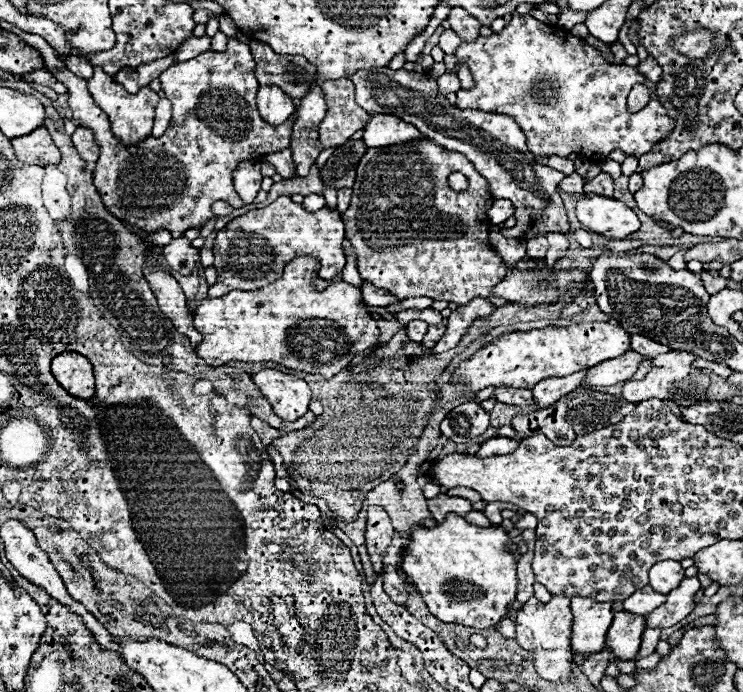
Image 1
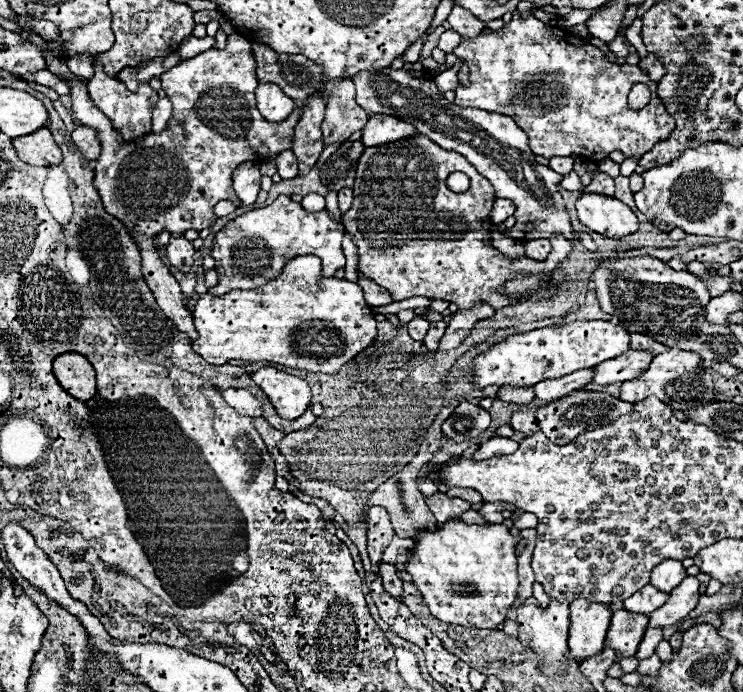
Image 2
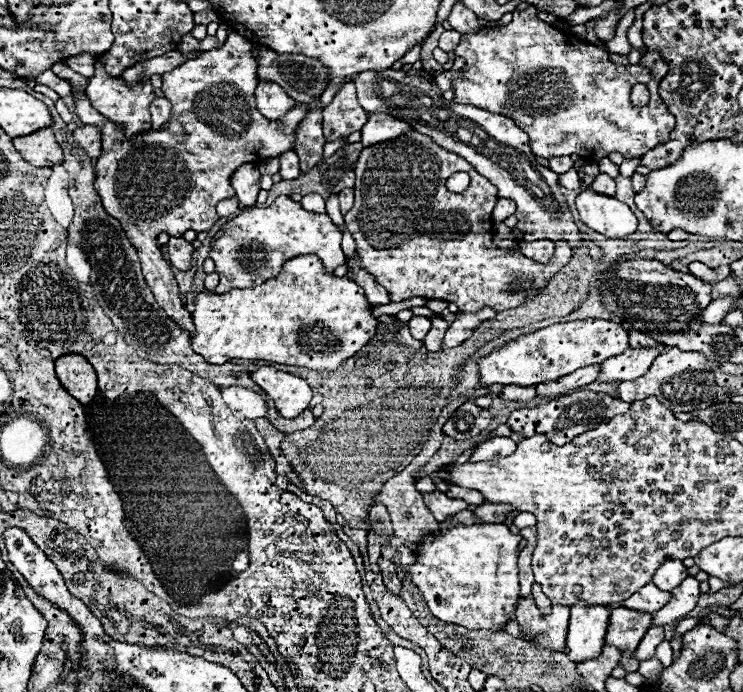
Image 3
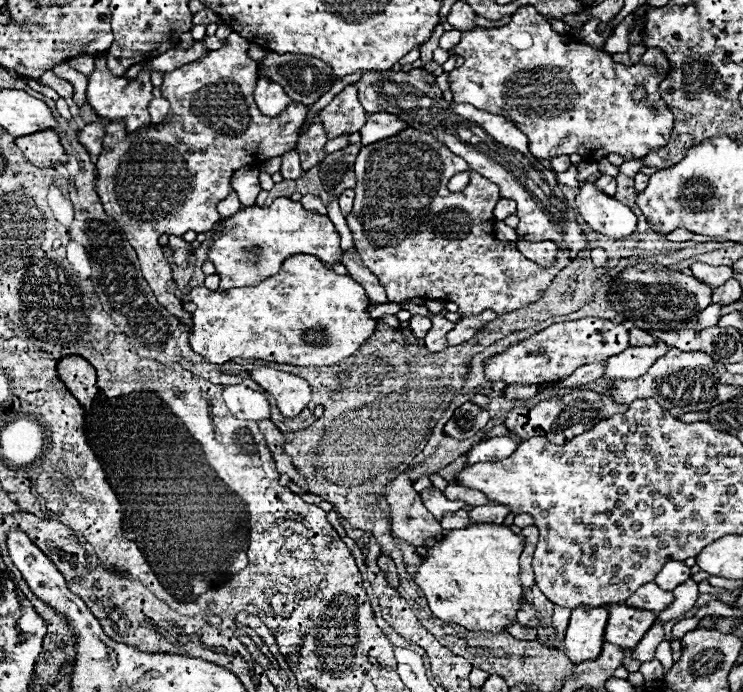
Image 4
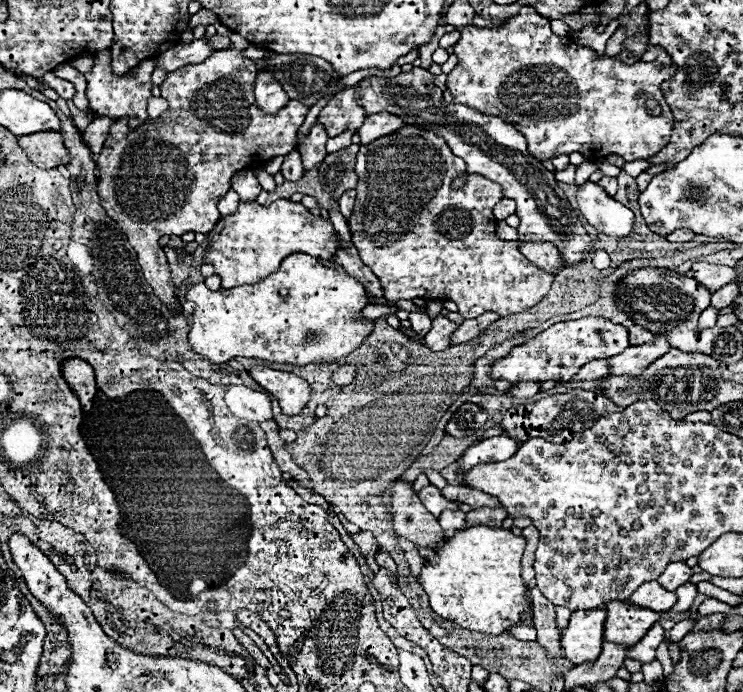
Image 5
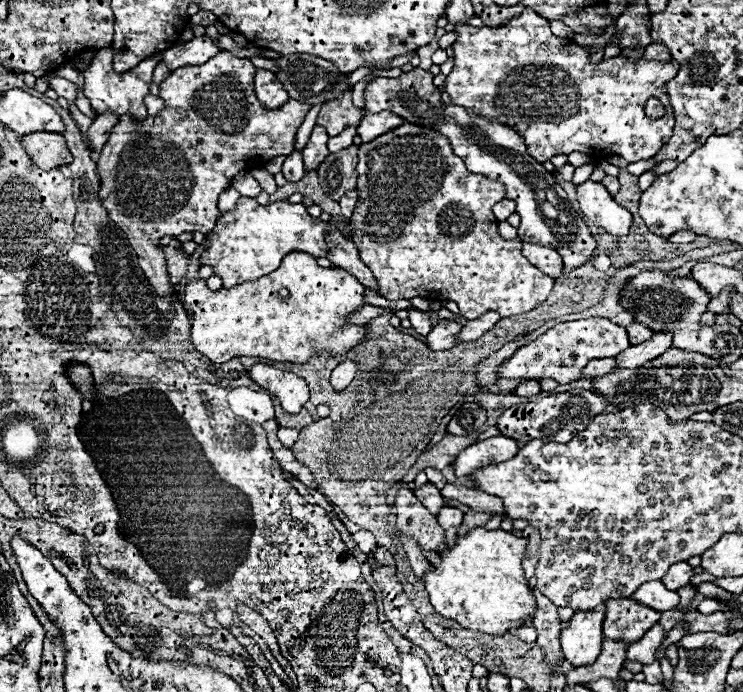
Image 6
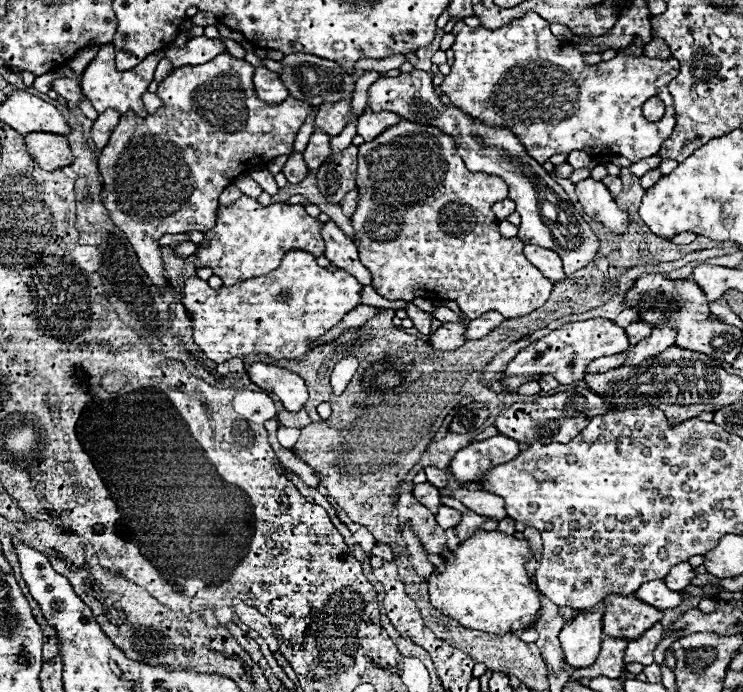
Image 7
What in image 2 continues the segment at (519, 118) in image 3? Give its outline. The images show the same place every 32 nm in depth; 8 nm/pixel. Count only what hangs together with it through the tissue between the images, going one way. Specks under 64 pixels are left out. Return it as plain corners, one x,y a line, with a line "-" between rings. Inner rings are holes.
514,12
512,20
498,32
478,34
472,40
462,40
454,50
470,66
470,86
460,86
456,90
458,106
472,106
496,114
506,114
528,134
530,150
536,156
572,156
580,154
586,158
594,156
594,162
606,158
596,154
610,154
620,150
626,158
640,158
654,144
668,140
668,134
674,130
674,118
666,112
664,104
656,96
656,82
652,82
638,66
612,64
606,60
602,50
592,44
586,44
582,38
572,36
562,28
554,28
534,18
532,12
-
634,84
646,84
652,92
652,100
642,110
628,108
628,92

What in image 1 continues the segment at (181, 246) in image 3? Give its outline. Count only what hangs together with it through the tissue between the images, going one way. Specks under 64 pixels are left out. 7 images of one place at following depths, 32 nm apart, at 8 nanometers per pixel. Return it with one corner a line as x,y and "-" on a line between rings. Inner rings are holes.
186,236
174,238
168,246
158,246
158,250
166,266
180,272
182,276
190,276
198,262
198,250
190,246
190,240

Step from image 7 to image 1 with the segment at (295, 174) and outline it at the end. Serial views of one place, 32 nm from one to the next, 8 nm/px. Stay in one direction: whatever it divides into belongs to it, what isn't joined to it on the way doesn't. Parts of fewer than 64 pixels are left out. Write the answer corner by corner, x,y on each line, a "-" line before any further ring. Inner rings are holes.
290,148
272,152
272,154
266,154
266,156
262,158
262,162
272,164
282,178
292,178
292,176
294,176
294,162
292,162
292,152
290,152

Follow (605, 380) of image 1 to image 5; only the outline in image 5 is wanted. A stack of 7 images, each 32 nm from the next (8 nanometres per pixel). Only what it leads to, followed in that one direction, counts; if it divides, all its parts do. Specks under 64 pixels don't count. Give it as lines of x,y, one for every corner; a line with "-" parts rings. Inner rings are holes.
654,338
652,344
644,346
628,346
624,354
616,354
616,358
610,358
610,370
608,376
640,376
656,358
666,354
670,350
666,338

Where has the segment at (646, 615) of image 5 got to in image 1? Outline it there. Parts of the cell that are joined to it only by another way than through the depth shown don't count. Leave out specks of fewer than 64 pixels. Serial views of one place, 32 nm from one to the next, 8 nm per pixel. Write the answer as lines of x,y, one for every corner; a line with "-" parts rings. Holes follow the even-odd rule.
616,612
606,634
606,648
616,660
634,660
640,650
640,636
644,632
644,616
630,612

